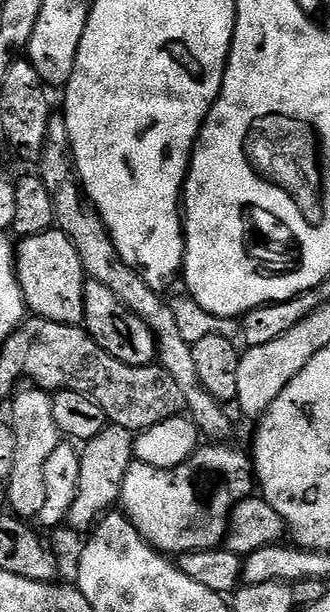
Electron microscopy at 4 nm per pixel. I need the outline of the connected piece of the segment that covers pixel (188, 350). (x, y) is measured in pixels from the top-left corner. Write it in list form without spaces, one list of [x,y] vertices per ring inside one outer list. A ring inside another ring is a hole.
[[[53,115],[48,123],[48,137],[44,153],[38,162],[38,175],[42,182],[46,182],[46,190],[50,190],[50,198],[54,198],[54,214],[56,215],[55,227],[70,238],[74,250],[78,250],[78,258],[82,262],[87,279],[102,282],[102,286],[114,290],[114,294],[125,304],[150,330],[156,339],[158,363],[161,368],[178,382],[182,394],[186,398],[186,412],[193,424],[200,429],[201,437],[212,442],[224,442],[232,432],[232,420],[224,413],[225,405],[215,400],[200,384],[198,366],[194,364],[192,345],[182,338],[178,330],[177,319],[170,303],[161,293],[155,292],[146,286],[143,275],[132,268],[118,254],[118,246],[114,246],[114,238],[110,238],[110,230],[106,222],[102,222],[102,214],[92,205],[92,199],[84,192],[80,182],[80,175],[76,172],[76,159],[72,153],[70,130],[66,130],[63,115]]]

